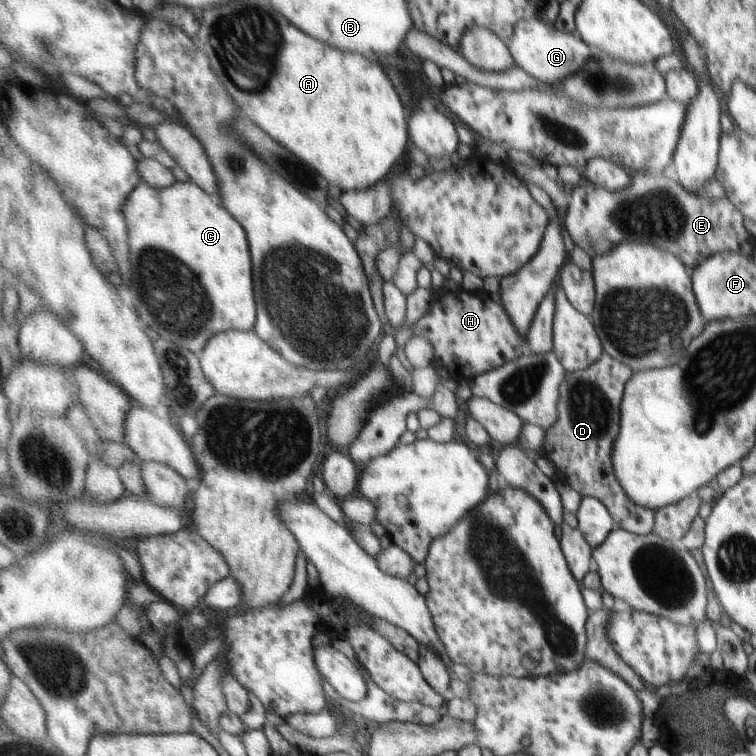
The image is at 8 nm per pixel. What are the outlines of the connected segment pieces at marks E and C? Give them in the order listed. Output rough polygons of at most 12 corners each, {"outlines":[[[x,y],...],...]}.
{"outlines":[[[636,172],[573,187],[563,226],[592,260],[623,241],[688,268],[754,252],[728,197]],[[194,180],[128,199],[150,328],[200,356],[259,319],[251,239]]]}

